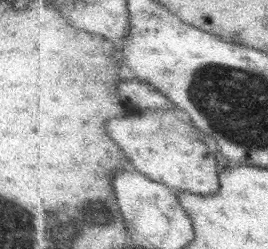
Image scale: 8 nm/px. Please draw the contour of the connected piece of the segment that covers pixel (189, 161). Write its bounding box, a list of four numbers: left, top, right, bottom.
[108,109,223,195]

